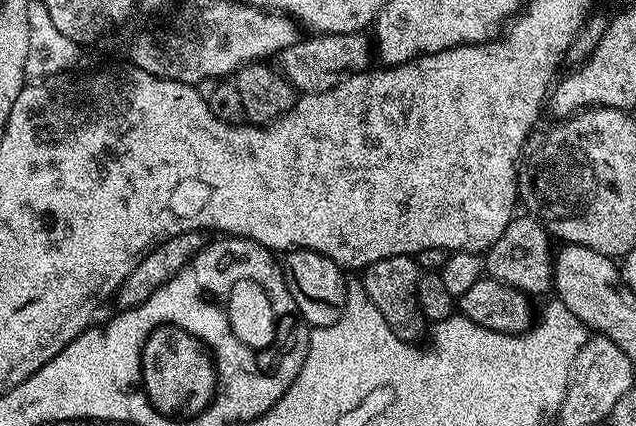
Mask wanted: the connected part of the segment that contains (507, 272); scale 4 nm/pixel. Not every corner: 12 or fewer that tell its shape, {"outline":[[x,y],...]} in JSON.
{"outline":[[514,216],[483,257],[526,295],[554,288],[546,226]]}

